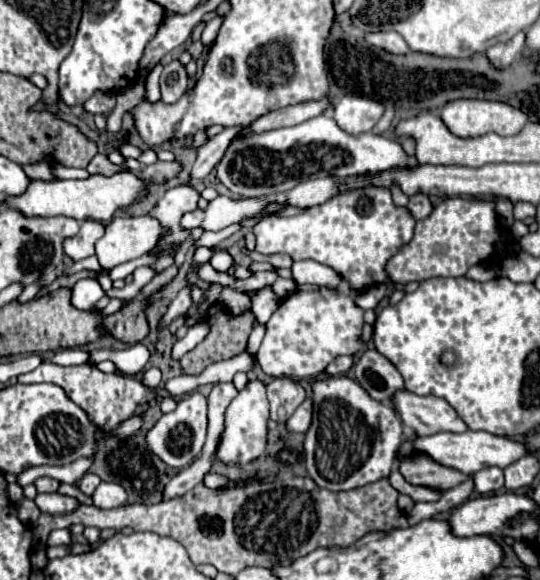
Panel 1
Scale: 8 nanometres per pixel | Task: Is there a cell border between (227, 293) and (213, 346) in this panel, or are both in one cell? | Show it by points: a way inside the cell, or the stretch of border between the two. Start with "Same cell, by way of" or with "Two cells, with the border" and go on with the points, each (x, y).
Two cells, with the border (217, 302), (221, 303), (222, 305), (225, 305), (230, 310), (230, 313), (234, 315), (239, 315), (240, 313), (244, 313), (244, 311), (251, 310)

